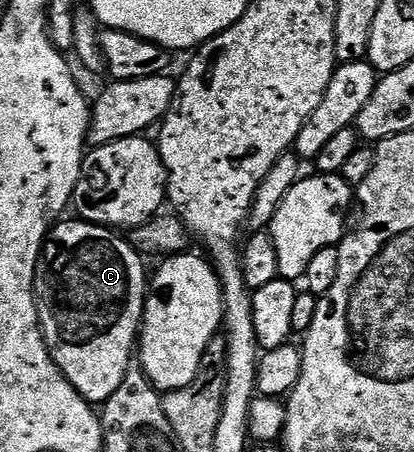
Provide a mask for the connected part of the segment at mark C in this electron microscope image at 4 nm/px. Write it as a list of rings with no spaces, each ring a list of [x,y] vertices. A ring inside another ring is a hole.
[[[79,218],[71,219],[57,223],[49,231],[44,247],[40,249],[40,261],[36,263],[36,277],[32,283],[32,290],[36,294],[36,309],[40,315],[40,329],[44,331],[44,341],[48,347],[48,353],[52,355],[52,361],[56,363],[61,374],[68,379],[70,386],[74,386],[74,390],[78,390],[81,398],[93,406],[100,406],[110,398],[110,394],[114,394],[114,390],[118,390],[118,386],[122,386],[122,378],[134,360],[134,349],[137,347],[138,333],[144,319],[146,272],[144,276],[143,262],[145,263],[145,261],[142,259],[141,253],[137,252],[125,237],[124,240],[120,237],[123,235],[117,234],[113,229],[103,228],[101,224],[88,224]]]

